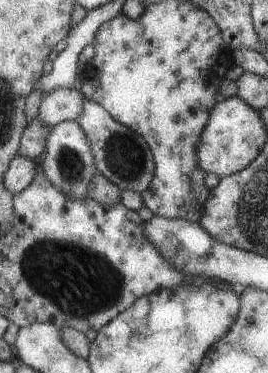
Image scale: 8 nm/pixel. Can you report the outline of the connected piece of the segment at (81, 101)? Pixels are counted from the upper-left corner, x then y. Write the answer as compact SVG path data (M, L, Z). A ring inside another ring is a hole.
M58 88L46 94L38 118L50 127L60 122L77 120L84 111L89 93L78 88Z

